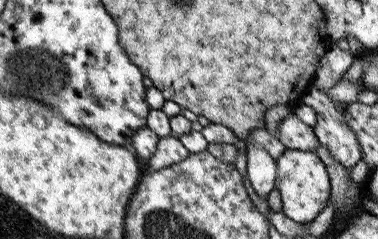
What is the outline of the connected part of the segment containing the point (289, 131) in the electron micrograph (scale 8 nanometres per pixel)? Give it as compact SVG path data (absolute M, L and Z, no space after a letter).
M294 113L280 122L275 136L286 149L316 152L316 148L322 146L313 127L302 123Z

